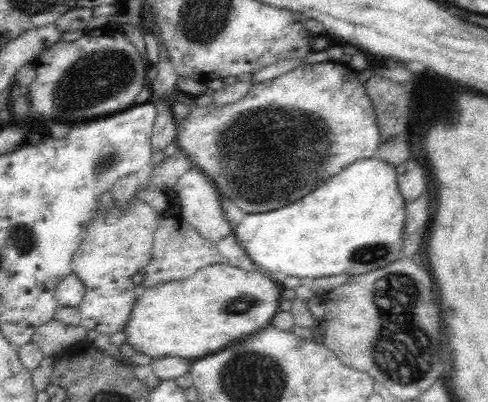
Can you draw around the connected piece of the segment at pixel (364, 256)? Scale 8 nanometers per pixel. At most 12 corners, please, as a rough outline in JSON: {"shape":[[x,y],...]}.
{"shape":[[356,161],[235,238],[308,282],[402,257],[395,169]]}

